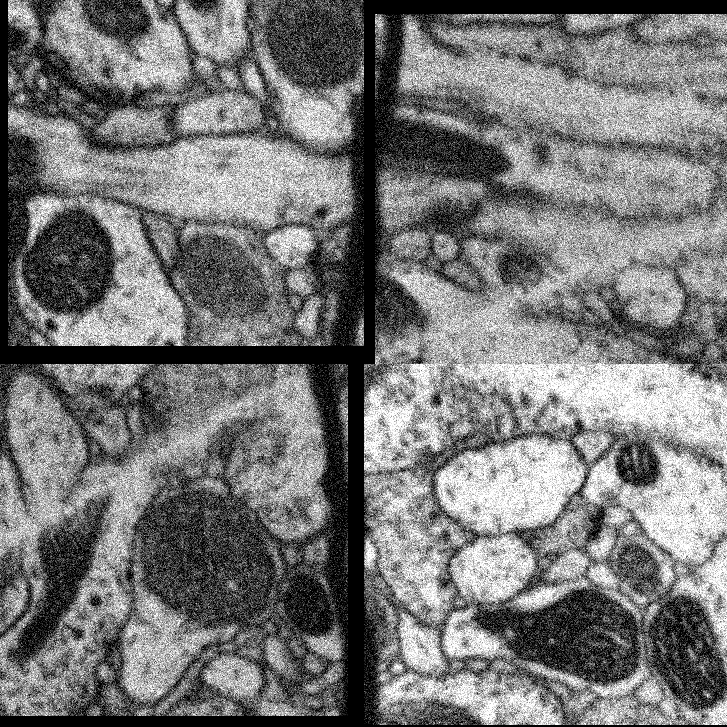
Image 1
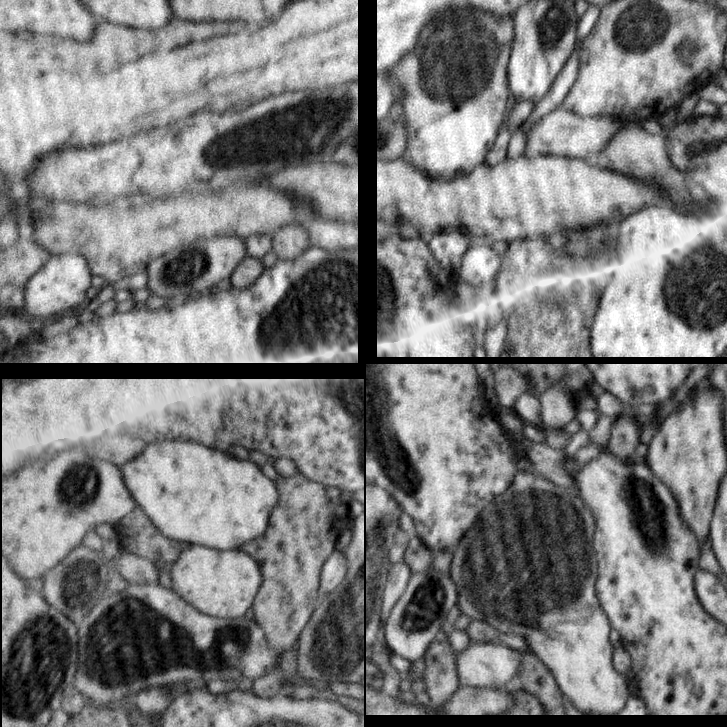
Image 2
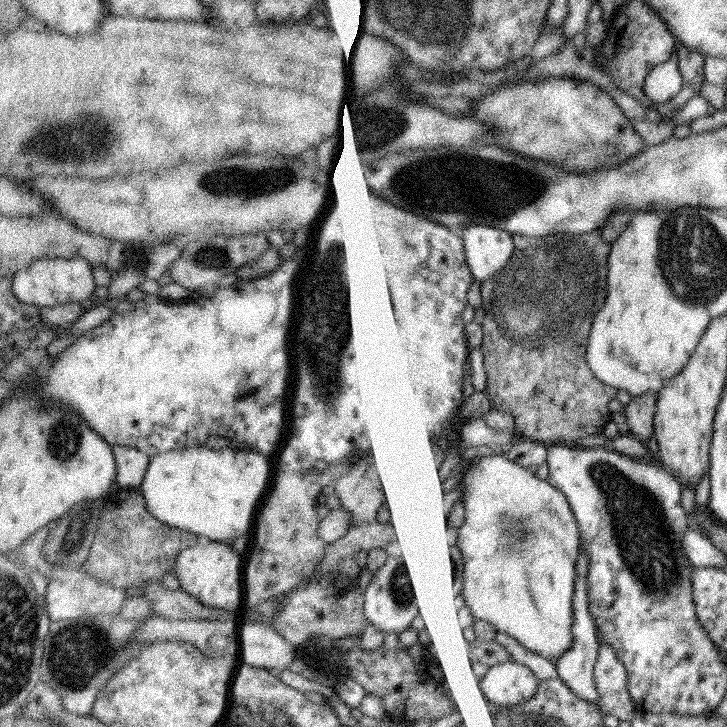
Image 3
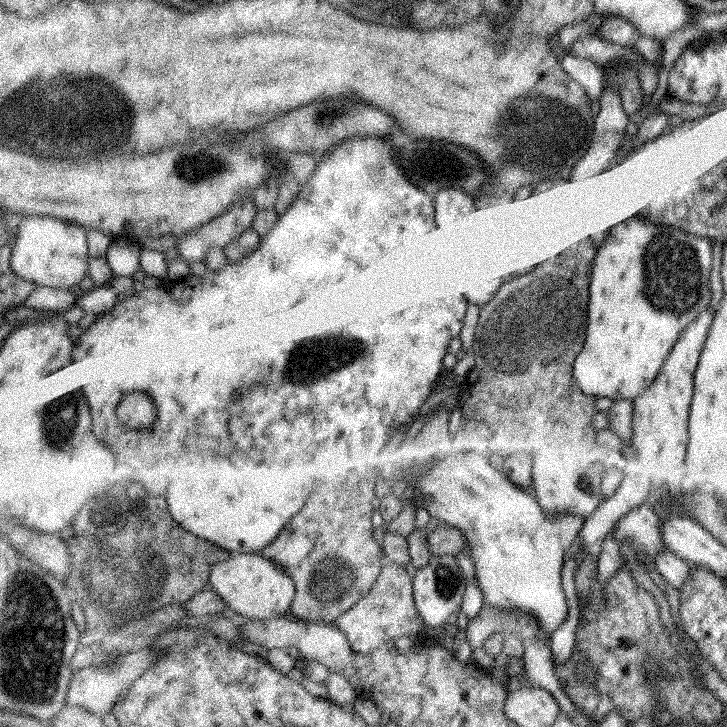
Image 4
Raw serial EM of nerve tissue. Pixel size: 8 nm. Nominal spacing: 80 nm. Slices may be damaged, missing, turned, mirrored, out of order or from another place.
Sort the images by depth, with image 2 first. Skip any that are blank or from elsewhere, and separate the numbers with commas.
2, 1, 3, 4

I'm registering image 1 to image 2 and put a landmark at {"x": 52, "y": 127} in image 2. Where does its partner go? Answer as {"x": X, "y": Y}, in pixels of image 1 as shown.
{"x": 665, "y": 135}

